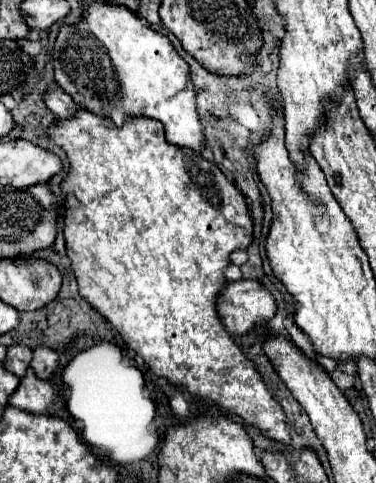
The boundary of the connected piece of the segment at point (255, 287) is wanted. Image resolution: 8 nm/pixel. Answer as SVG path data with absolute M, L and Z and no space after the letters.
M226 281L216 311L230 335L242 335L256 325L266 325L276 313L276 301L258 281Z

